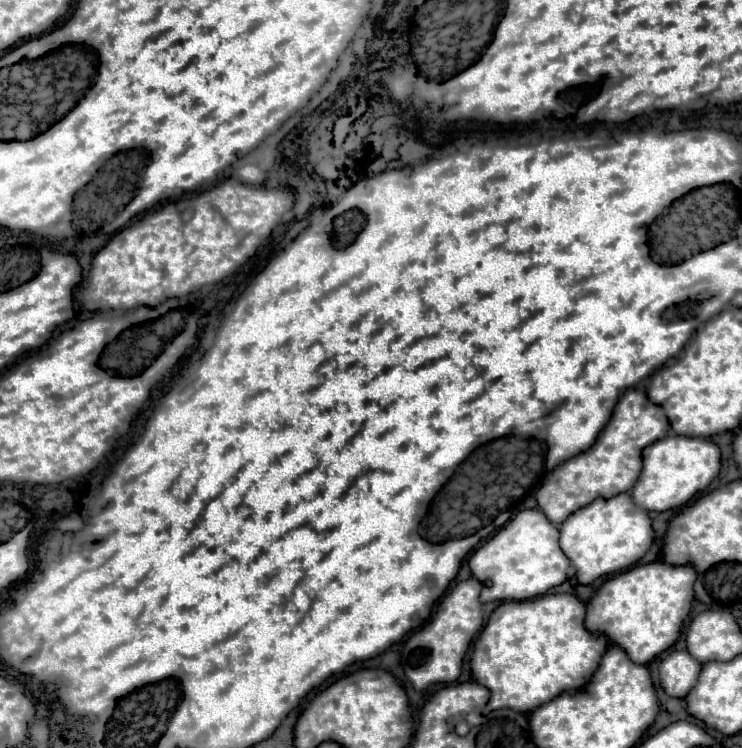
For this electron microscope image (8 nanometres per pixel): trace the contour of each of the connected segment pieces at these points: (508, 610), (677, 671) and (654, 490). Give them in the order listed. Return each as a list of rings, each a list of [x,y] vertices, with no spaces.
[[[564,593],[532,601],[506,601],[490,615],[470,659],[472,677],[490,691],[488,713],[494,709],[528,713],[564,691],[586,685],[608,643],[606,637],[594,637],[584,629],[584,613],[584,603]]]
[[[672,651],[660,661],[660,687],[670,697],[686,697],[692,685],[696,685],[700,669],[702,665],[688,651]]]
[[[668,435],[644,447],[642,463],[642,473],[632,487],[630,497],[636,505],[644,505],[644,509],[660,513],[688,503],[698,491],[710,485],[710,481],[720,473],[720,449],[710,439]]]

